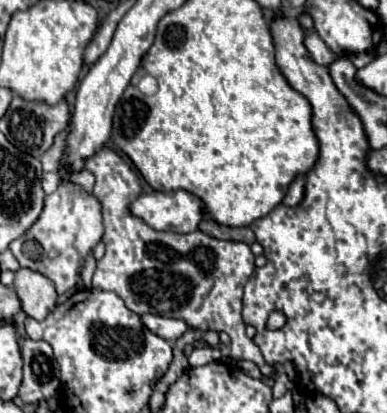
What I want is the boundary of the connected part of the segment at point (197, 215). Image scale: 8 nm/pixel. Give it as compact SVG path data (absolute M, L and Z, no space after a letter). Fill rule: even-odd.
M184 189L144 193L130 205L130 209L158 231L190 233L196 231L198 223L204 219L202 199Z

